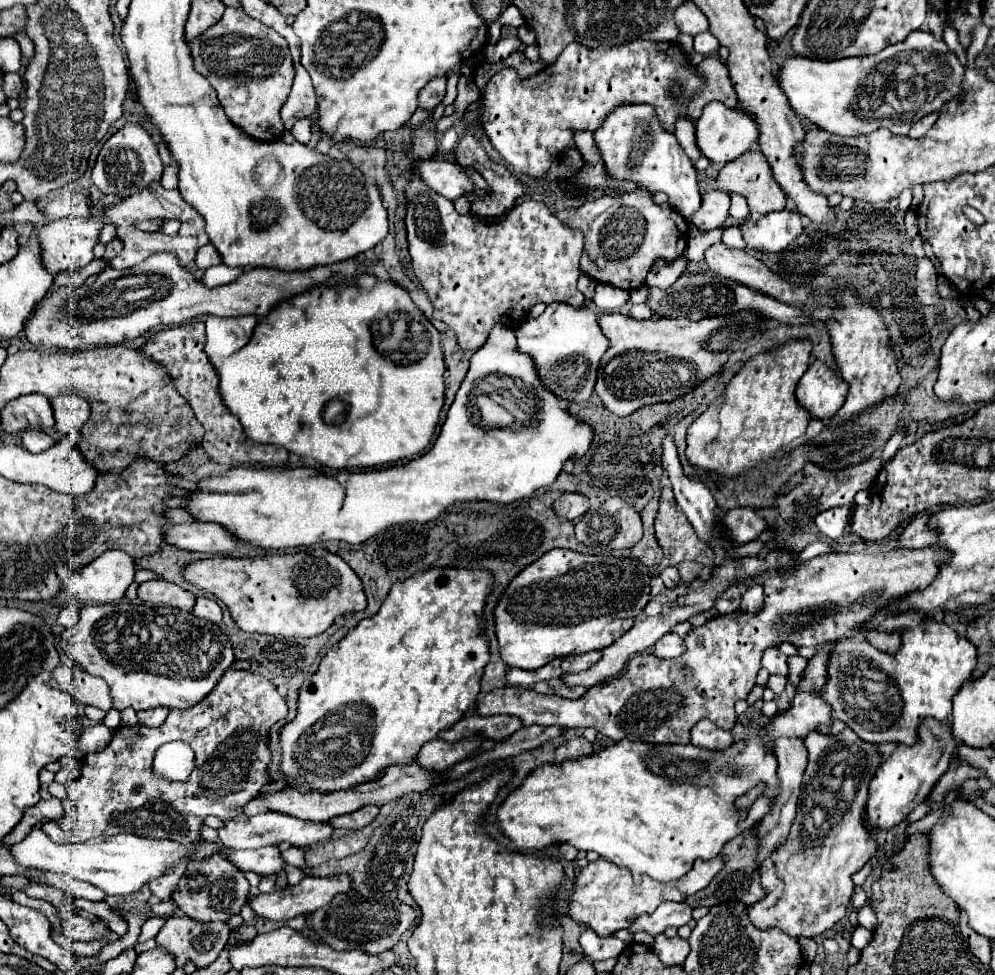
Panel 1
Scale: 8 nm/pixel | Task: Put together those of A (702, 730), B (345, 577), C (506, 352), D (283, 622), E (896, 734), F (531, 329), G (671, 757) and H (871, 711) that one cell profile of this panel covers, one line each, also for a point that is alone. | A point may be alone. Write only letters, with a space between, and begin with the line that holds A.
A
B D
C
E H
F
G

